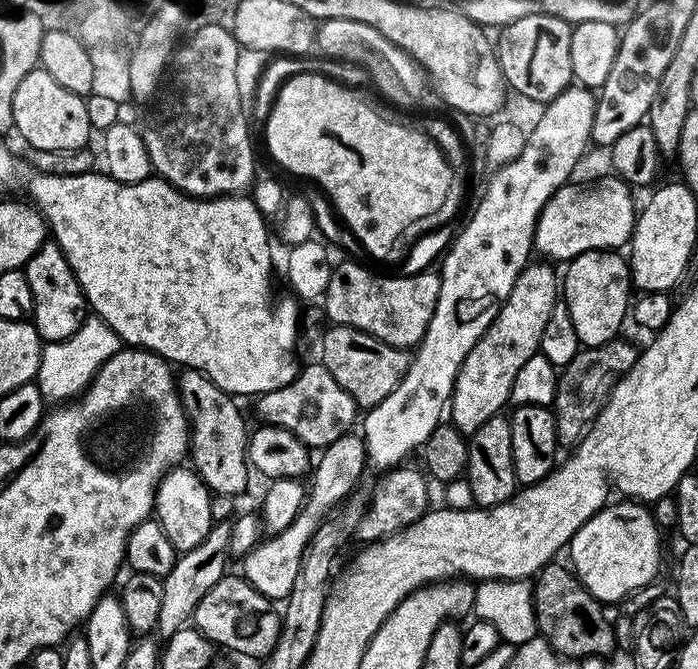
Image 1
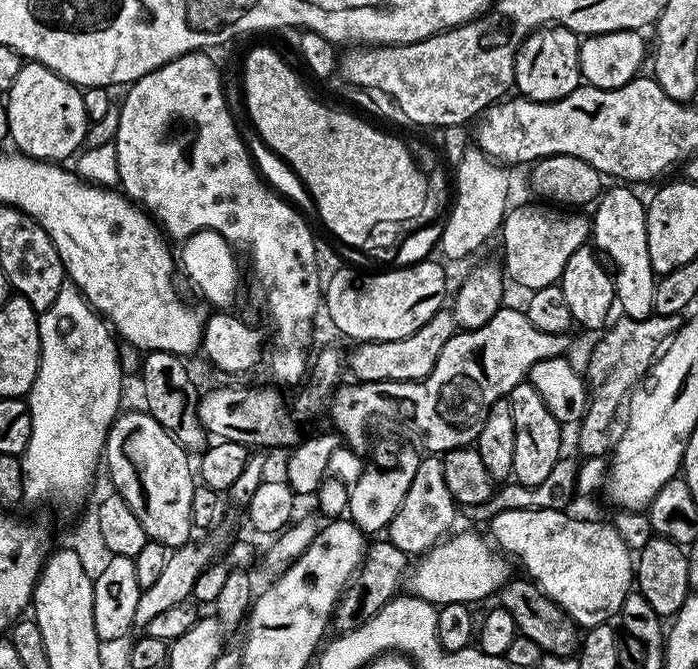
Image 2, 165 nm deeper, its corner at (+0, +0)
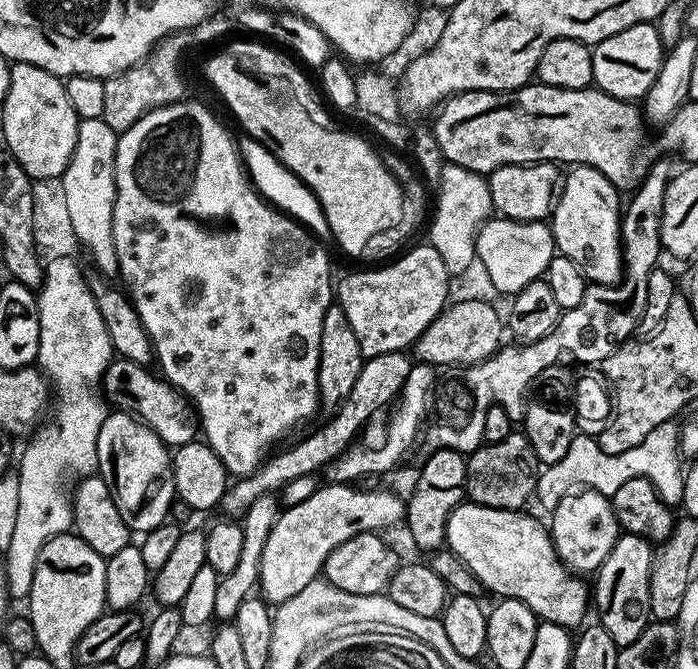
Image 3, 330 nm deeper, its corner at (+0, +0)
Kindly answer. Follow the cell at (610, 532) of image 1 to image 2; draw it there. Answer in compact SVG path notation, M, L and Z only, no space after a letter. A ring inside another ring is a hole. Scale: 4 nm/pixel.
M512 509L498 513L490 521L491 539L513 561L524 564L527 579L534 581L576 625L587 630L619 617L620 607L634 586L634 552L611 523L595 524L568 515L558 509Z

